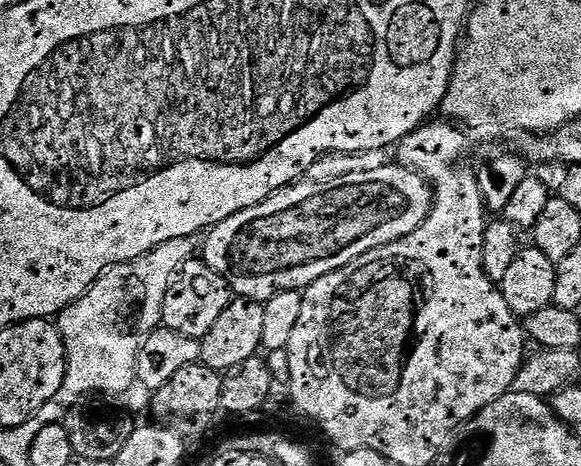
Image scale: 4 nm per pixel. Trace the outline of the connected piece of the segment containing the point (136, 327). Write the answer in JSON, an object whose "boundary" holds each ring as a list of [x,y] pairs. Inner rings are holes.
{"boundary":[[[155,256],[135,258],[112,266],[78,300],[63,309],[57,325],[67,353],[65,380],[57,396],[21,427],[24,435],[33,436],[49,424],[62,423],[67,411],[88,396],[123,394],[131,385],[136,385],[138,353],[146,338],[161,326],[165,292],[176,274],[176,267],[174,270],[171,266],[162,266]]]}

